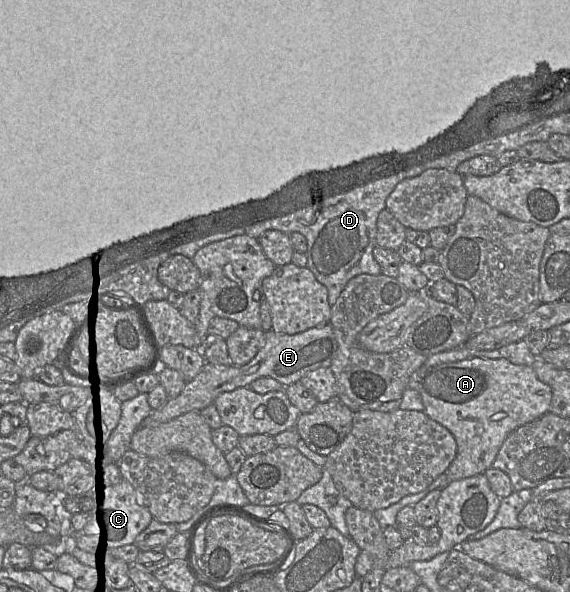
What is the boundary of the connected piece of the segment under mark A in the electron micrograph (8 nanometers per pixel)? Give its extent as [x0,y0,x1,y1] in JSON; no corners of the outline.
[408,357,551,482]

